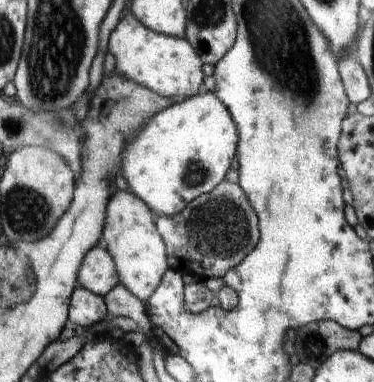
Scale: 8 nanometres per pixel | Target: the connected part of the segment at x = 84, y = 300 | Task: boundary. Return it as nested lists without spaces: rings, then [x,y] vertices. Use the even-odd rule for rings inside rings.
[[[78,284],[73,293],[73,306],[69,313],[71,325],[88,328],[93,324],[104,322],[105,316],[107,305],[103,297]]]

